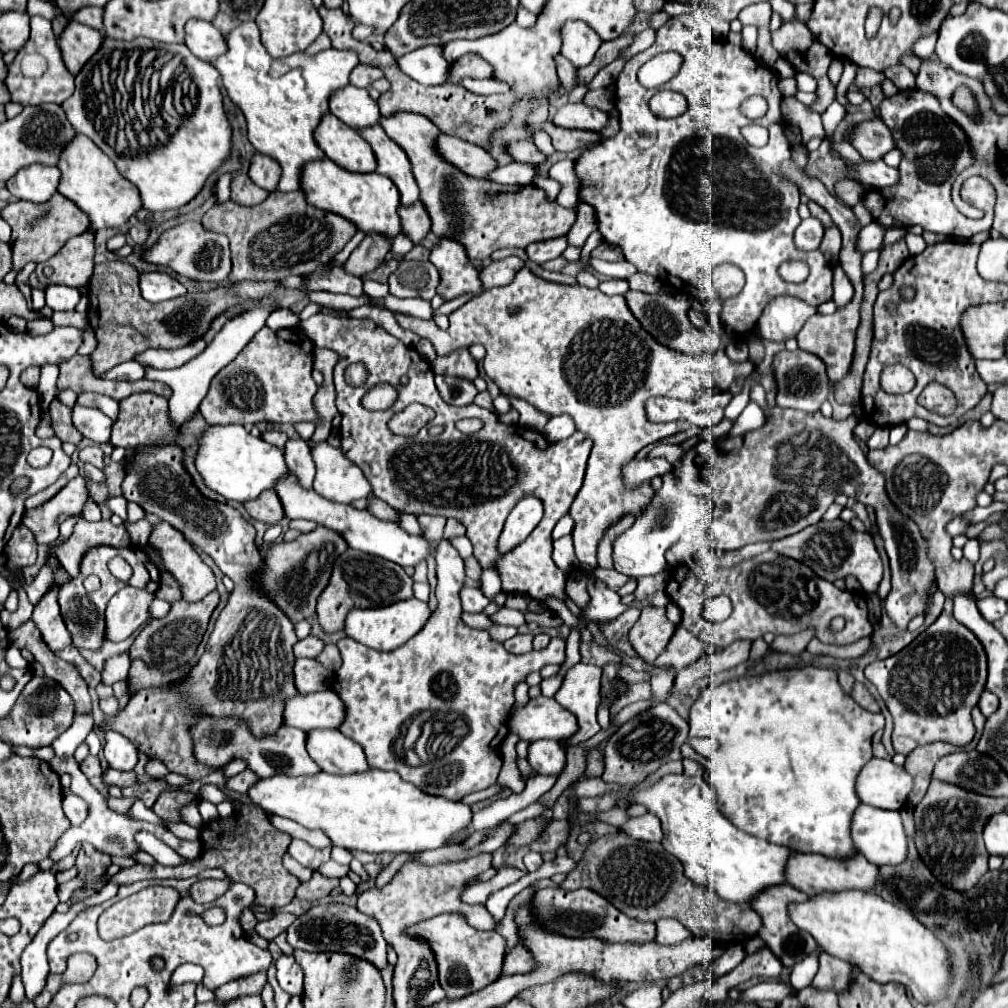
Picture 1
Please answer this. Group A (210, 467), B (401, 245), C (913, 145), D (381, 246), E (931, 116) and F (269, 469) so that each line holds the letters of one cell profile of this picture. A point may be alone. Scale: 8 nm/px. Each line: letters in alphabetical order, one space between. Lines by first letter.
A F
B
C E
D

